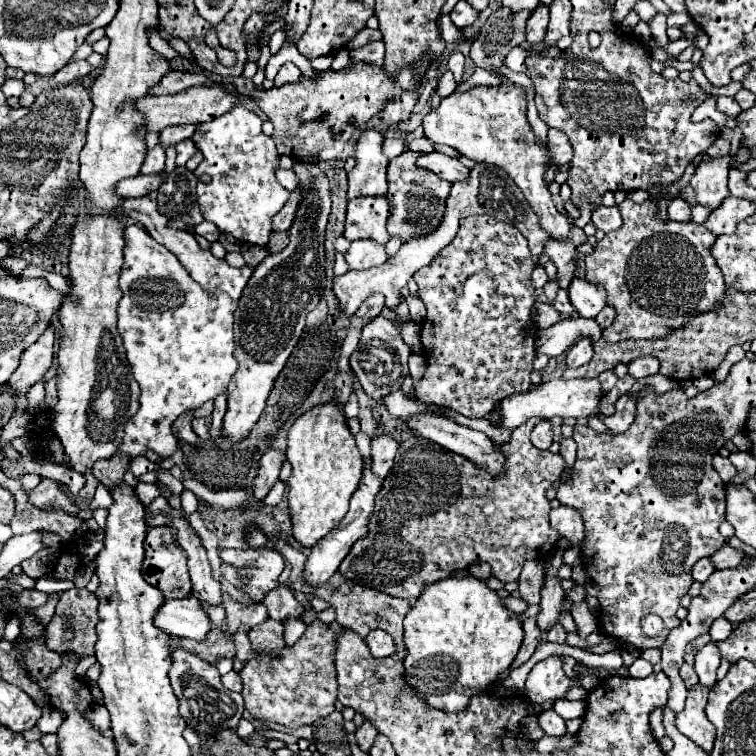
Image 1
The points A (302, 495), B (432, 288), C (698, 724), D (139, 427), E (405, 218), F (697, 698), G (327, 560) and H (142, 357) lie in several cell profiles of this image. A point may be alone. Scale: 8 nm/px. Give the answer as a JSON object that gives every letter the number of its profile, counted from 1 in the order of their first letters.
{"A":1,"B":2,"C":3,"D":4,"E":5,"F":3,"G":6,"H":4}

